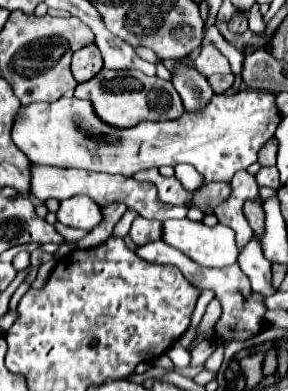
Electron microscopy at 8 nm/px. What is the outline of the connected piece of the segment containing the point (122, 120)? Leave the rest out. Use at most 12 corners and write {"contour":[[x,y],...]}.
{"contour":[[102,70],[76,86],[112,126],[176,120],[172,82]]}

